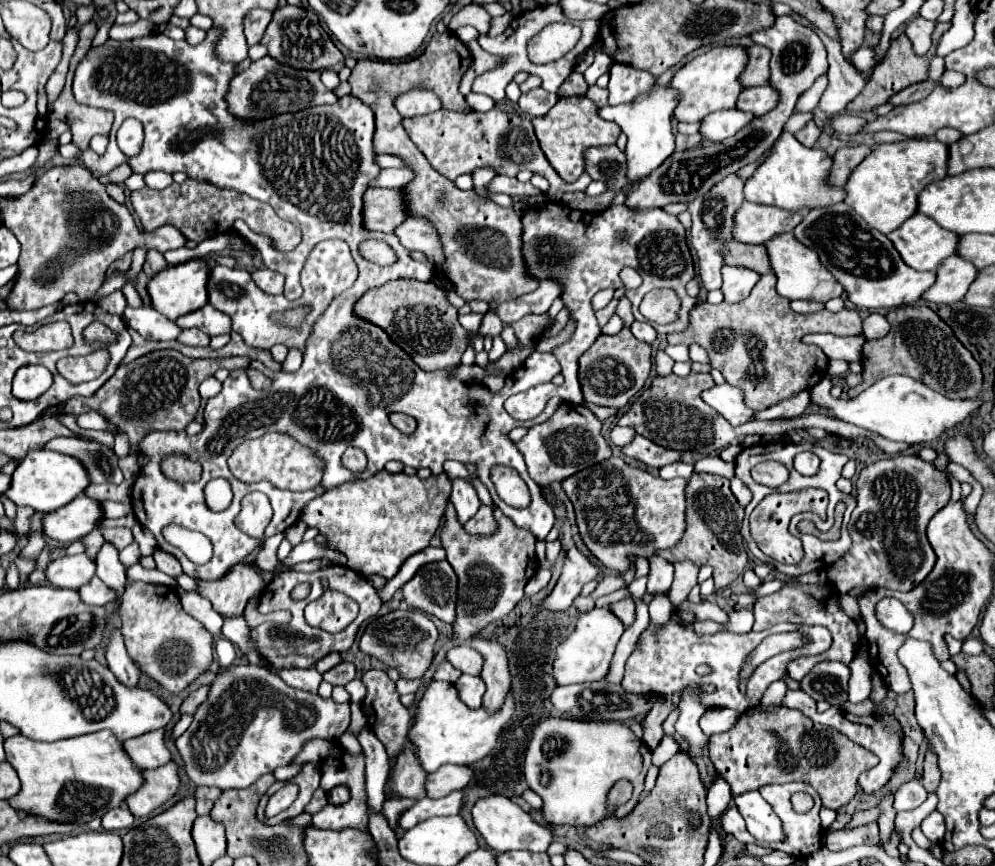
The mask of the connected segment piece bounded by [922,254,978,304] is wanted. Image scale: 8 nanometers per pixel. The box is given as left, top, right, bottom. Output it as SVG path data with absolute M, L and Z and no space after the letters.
M954 254L940 264L940 270L936 270L936 282L924 292L922 298L934 304L954 304L964 298L976 274L978 270L970 262Z

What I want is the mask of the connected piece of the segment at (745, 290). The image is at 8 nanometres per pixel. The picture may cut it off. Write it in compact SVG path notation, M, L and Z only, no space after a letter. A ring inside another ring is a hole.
M722 266L722 280L724 280L722 282L724 302L734 304L734 302L742 302L744 298L748 298L748 294L760 280L760 274L746 270L746 268Z

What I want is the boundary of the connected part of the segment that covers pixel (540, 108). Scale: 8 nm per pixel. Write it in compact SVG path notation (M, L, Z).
M534 88L530 92L524 92L518 100L518 106L522 112L532 114L532 116L544 116L548 110L558 102L556 94L546 92L544 88Z

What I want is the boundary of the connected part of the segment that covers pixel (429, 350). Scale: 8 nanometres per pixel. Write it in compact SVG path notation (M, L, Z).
M410 278L386 282L380 288L368 290L356 302L354 314L366 322L372 322L374 326L380 326L392 338L392 342L398 342L422 370L460 366L460 358L472 340L472 336L460 326L456 308L448 304L442 290L430 282L418 282Z

